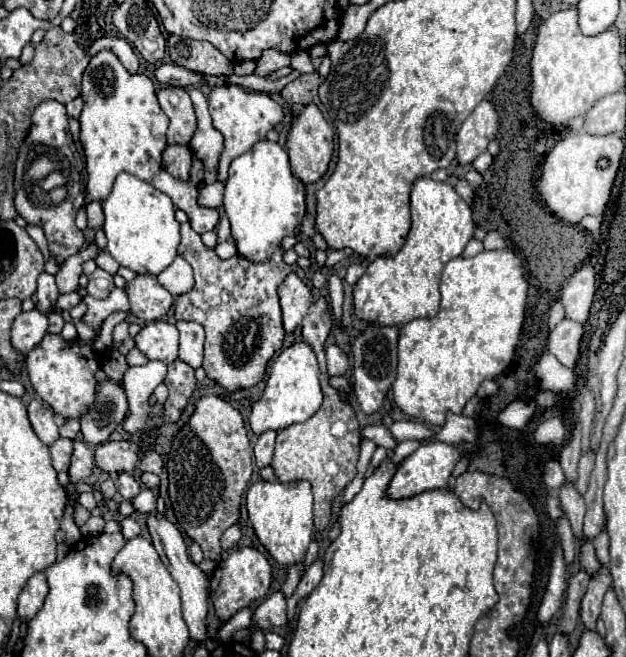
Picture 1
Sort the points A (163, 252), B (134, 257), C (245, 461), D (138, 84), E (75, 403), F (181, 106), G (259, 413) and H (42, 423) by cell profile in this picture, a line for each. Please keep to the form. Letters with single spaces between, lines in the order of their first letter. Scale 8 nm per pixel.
A B
C
D
E
F
G
H

